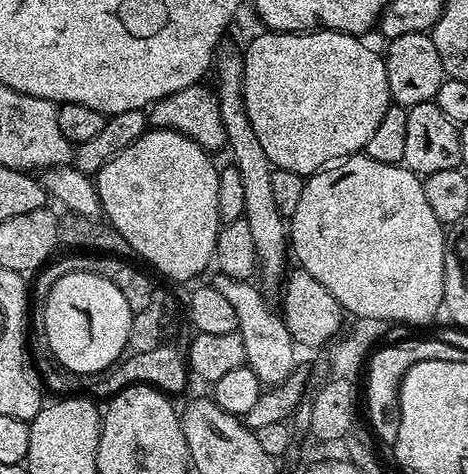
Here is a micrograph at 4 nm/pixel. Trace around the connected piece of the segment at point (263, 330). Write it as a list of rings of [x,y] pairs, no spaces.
[[[217,272],[210,284],[234,306],[240,320],[239,334],[244,344],[244,360],[254,371],[254,375],[265,386],[278,385],[286,380],[297,368],[297,346],[294,344],[290,331],[286,331],[283,316],[275,308],[268,306],[263,295],[251,284],[251,280],[239,281]]]

